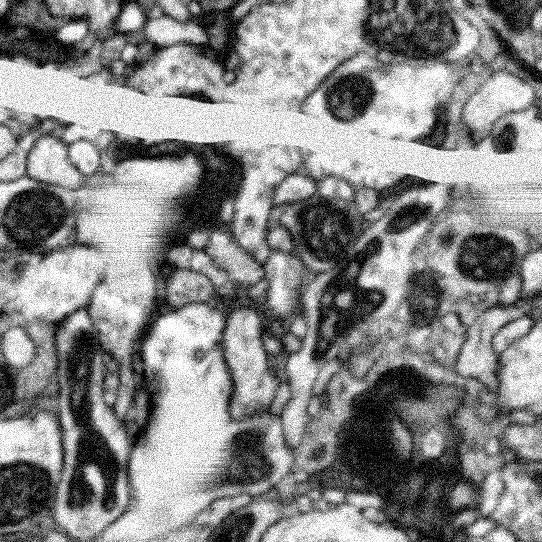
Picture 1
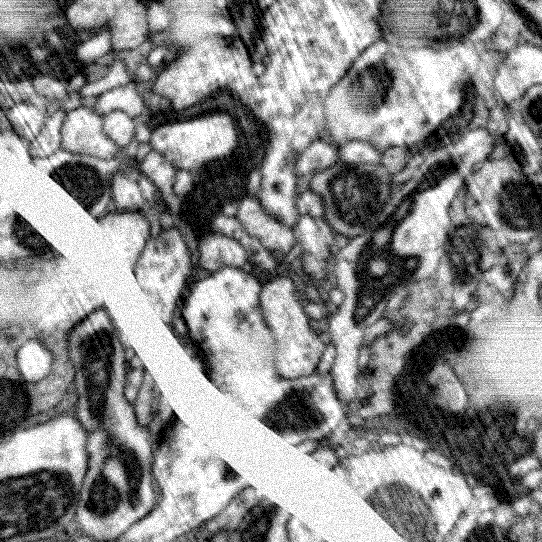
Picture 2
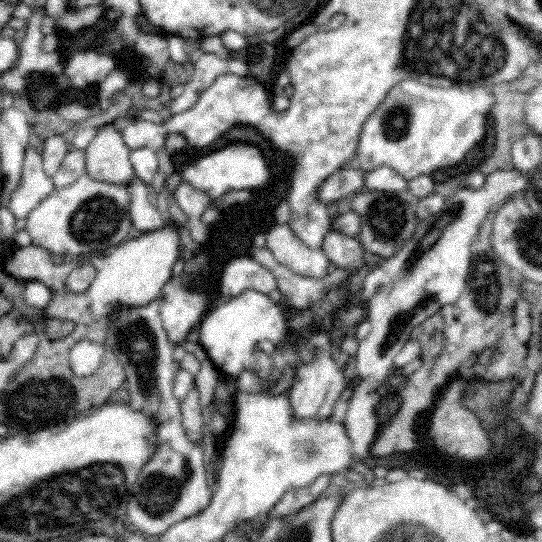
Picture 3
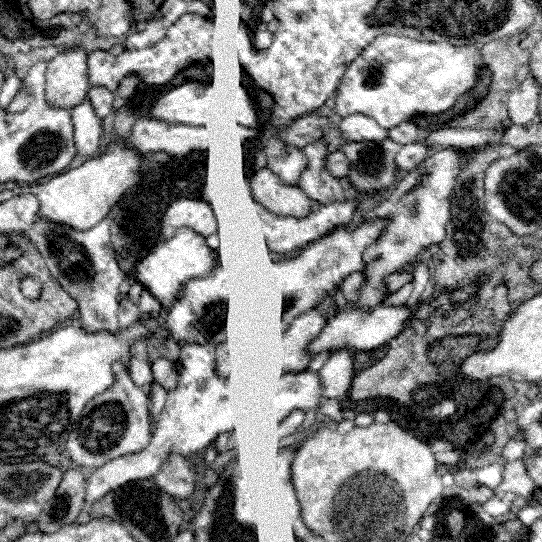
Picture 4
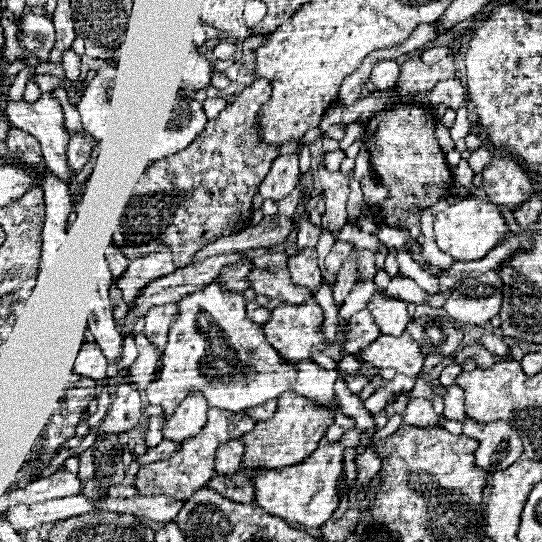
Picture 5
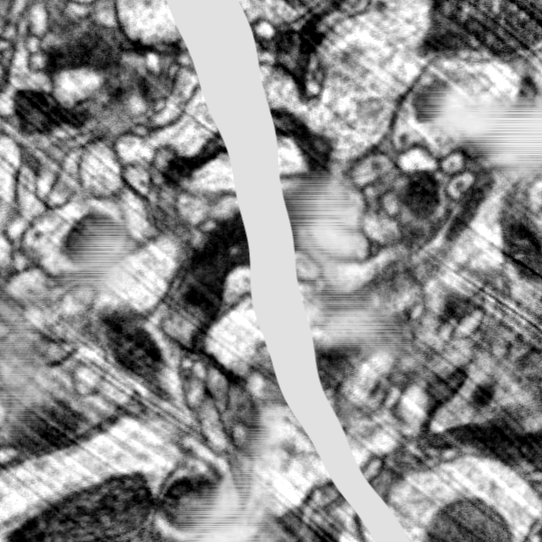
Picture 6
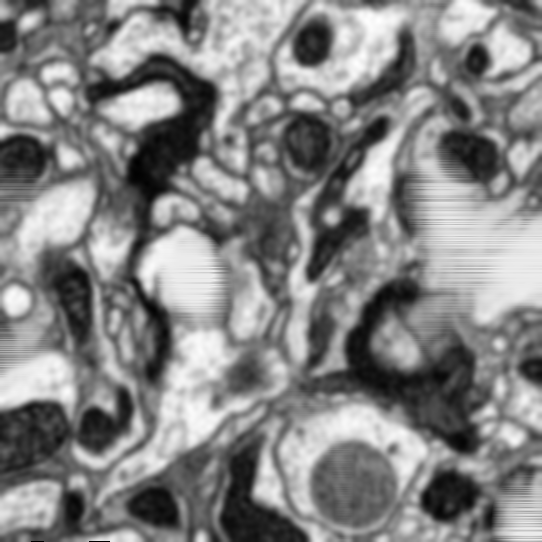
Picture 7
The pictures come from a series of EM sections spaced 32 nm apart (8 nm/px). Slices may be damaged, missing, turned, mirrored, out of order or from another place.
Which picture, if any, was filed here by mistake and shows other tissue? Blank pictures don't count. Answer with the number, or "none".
5

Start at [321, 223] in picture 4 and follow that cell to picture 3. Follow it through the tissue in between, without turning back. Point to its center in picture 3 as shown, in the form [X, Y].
[302, 292]

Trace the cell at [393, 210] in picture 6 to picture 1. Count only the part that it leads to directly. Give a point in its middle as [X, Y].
[277, 239]

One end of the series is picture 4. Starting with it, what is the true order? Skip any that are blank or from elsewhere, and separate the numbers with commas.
4, 6, 3, 7, 2, 1

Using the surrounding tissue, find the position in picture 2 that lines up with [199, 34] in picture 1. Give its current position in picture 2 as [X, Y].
[228, 25]

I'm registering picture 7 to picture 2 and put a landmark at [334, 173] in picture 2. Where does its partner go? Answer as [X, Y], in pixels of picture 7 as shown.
[287, 123]

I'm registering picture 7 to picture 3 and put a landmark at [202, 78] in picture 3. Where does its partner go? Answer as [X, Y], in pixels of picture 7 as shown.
[115, 13]

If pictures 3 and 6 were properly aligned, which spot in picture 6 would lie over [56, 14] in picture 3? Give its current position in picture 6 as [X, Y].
[43, 33]

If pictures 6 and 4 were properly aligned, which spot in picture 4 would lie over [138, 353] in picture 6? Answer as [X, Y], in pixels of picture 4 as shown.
[78, 269]

